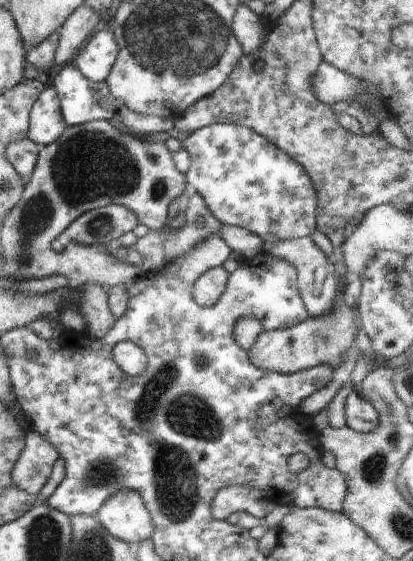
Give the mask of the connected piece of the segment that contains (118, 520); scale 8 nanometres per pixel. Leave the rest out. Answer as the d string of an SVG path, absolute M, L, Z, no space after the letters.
M119 488L94 516L115 539L137 544L153 536L150 514L137 491Z

